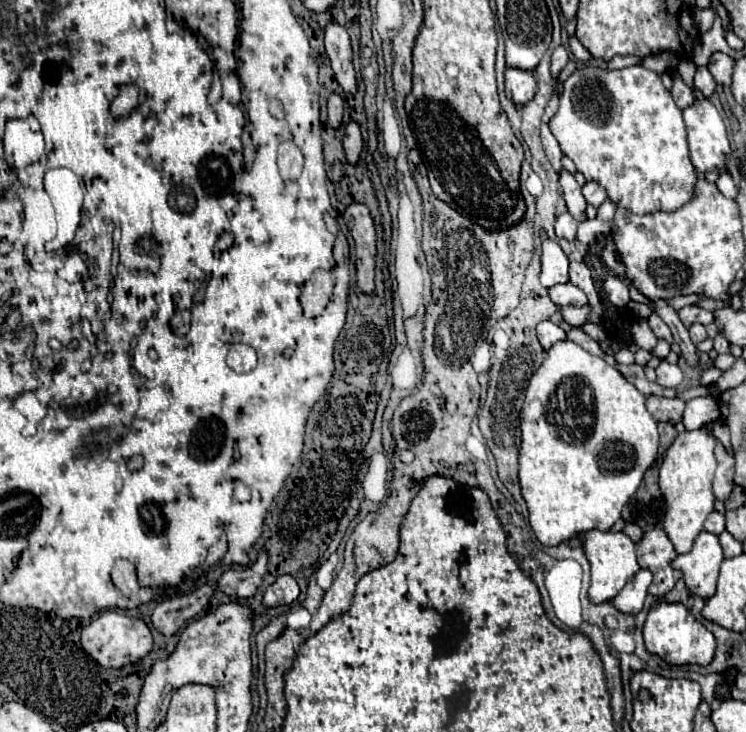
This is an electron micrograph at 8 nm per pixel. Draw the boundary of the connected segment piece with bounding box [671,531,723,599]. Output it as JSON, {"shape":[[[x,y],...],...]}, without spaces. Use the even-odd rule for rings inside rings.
{"shape":[[[703,531],[695,539],[693,549],[689,553],[677,555],[671,561],[671,567],[683,573],[683,581],[691,595],[709,599],[711,595],[715,595],[721,561],[723,561],[723,551],[717,537]]]}

